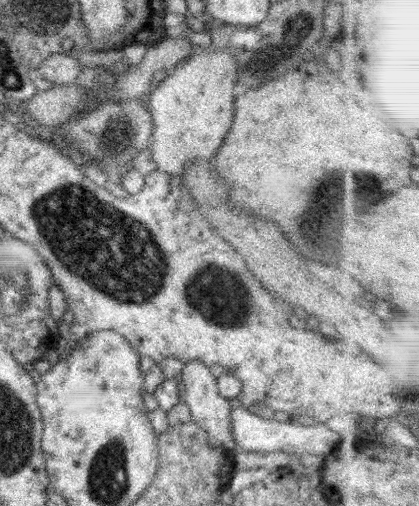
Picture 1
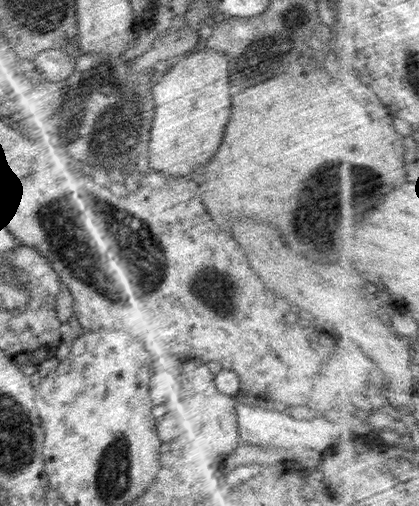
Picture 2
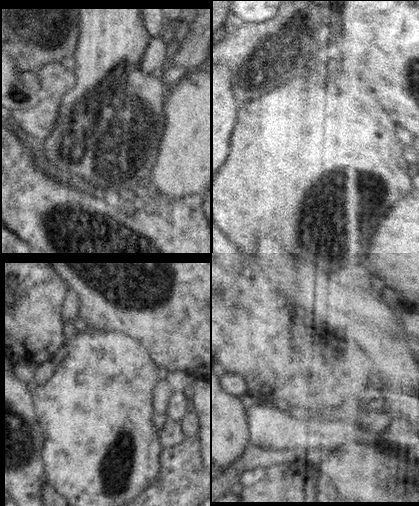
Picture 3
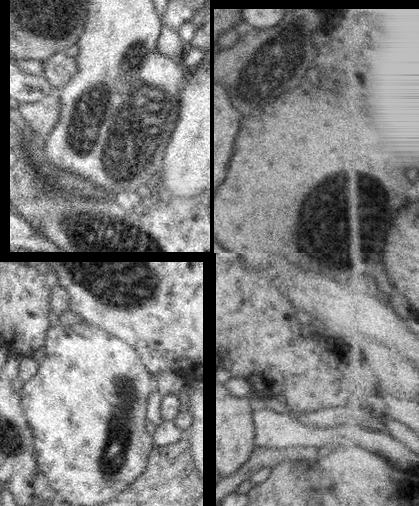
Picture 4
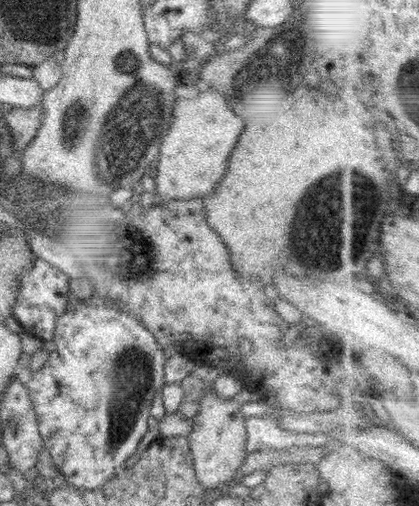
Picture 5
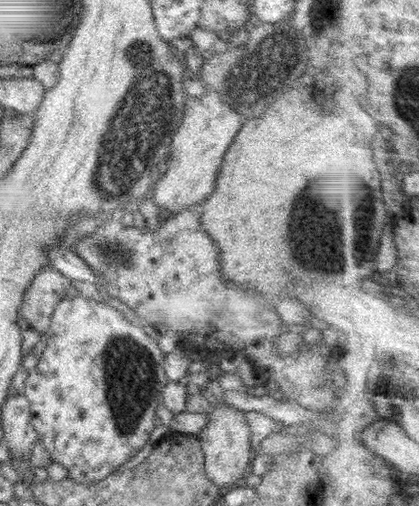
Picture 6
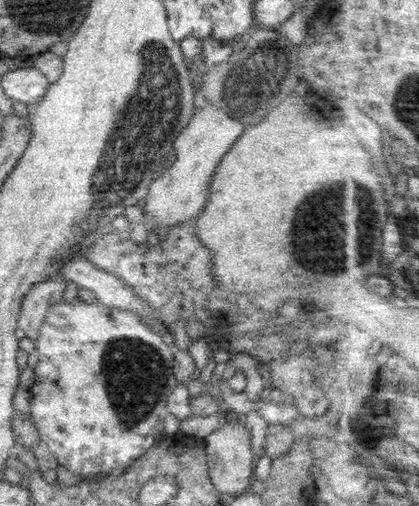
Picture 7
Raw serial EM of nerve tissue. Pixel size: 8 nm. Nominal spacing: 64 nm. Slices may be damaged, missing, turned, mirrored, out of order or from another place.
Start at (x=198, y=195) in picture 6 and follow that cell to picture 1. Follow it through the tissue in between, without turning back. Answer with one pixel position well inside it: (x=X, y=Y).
(x=192, y=110)

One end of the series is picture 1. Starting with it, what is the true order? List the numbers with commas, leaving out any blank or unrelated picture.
1, 2, 3, 4, 5, 6, 7

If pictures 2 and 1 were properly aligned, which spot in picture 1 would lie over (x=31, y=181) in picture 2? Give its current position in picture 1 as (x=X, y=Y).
(x=28, y=175)

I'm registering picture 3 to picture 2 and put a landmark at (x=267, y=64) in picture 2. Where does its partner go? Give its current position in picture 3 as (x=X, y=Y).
(x=273, y=71)

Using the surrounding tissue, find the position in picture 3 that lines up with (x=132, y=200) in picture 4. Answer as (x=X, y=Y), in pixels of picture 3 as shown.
(x=126, y=206)

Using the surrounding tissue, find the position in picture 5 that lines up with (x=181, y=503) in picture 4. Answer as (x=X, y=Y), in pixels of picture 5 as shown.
(x=176, y=497)

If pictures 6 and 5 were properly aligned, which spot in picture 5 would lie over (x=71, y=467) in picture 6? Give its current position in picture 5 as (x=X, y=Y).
(x=74, y=468)

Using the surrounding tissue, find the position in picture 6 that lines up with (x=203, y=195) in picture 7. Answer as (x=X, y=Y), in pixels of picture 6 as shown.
(x=207, y=189)

